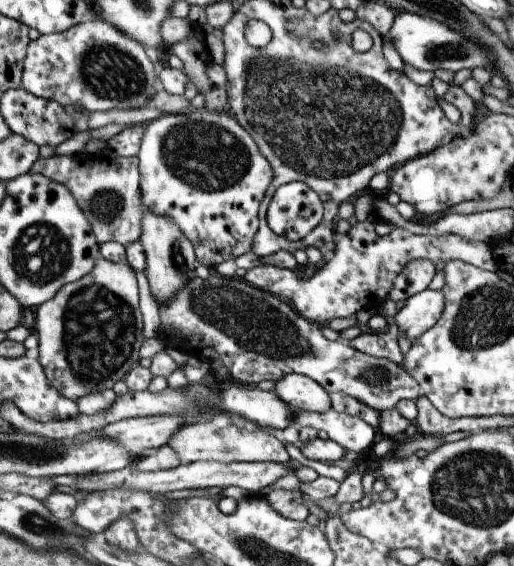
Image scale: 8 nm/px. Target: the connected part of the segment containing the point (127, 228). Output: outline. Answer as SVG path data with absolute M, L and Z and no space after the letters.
M108 148L96 154L81 153L75 156L57 156L43 160L39 157L29 170L63 184L87 216L98 244L115 241L123 246L141 240L141 222L145 208L141 204L139 188L139 158L118 157Z

